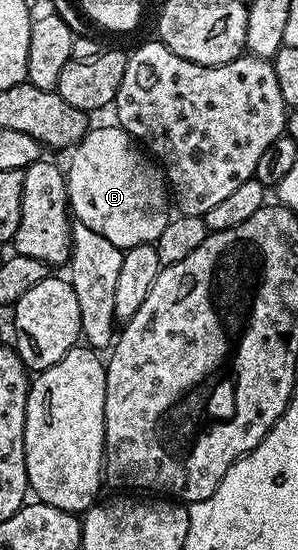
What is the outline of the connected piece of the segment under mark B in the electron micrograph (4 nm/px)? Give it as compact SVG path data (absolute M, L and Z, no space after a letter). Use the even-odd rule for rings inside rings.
M120 125L97 127L86 131L77 146L72 148L67 166L69 184L69 209L76 222L95 229L111 245L128 249L144 243L156 244L159 233L163 233L171 218L171 192L165 181L165 172L138 144L133 136L126 133Z

